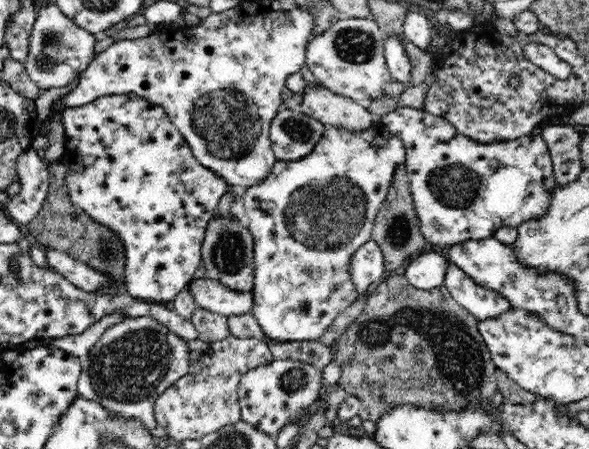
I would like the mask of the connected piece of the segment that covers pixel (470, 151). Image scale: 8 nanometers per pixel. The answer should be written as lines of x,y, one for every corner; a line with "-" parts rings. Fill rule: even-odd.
400,106
381,116
381,123
405,145
404,164
412,201
420,232
430,245
450,247
468,240
484,239
494,235
499,227
515,228
523,221
538,219
548,209
552,191
558,186
549,147
539,132
508,141
480,143
460,134
443,117
432,115
425,109

